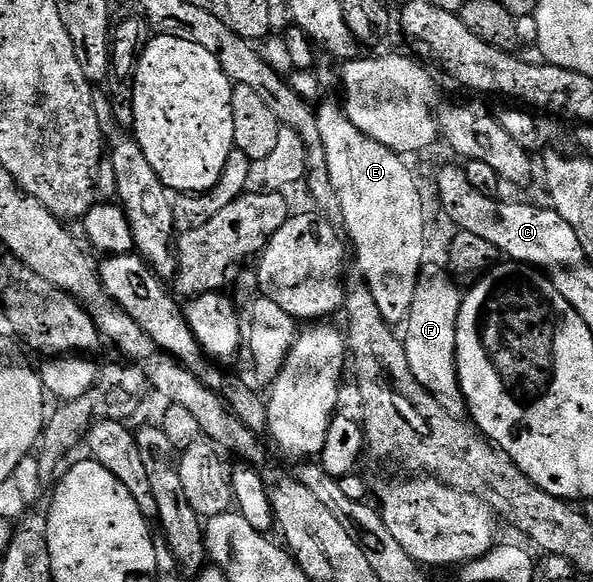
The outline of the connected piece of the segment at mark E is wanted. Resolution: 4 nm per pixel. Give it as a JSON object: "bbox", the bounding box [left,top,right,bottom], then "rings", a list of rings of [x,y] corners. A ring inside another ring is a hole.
{"bbox":[316,103,427,326],"rings":[[[341,103],[321,104],[317,105],[316,111],[320,138],[328,154],[328,178],[332,178],[332,186],[340,202],[340,220],[352,245],[353,259],[354,256],[358,259],[357,271],[365,278],[368,290],[372,290],[372,298],[376,298],[376,307],[380,309],[380,314],[384,314],[391,326],[401,325],[410,313],[418,275],[427,259],[426,208],[422,205],[422,192],[418,189],[418,180],[414,177],[413,170],[402,161],[405,159],[399,153],[356,130]]]}

